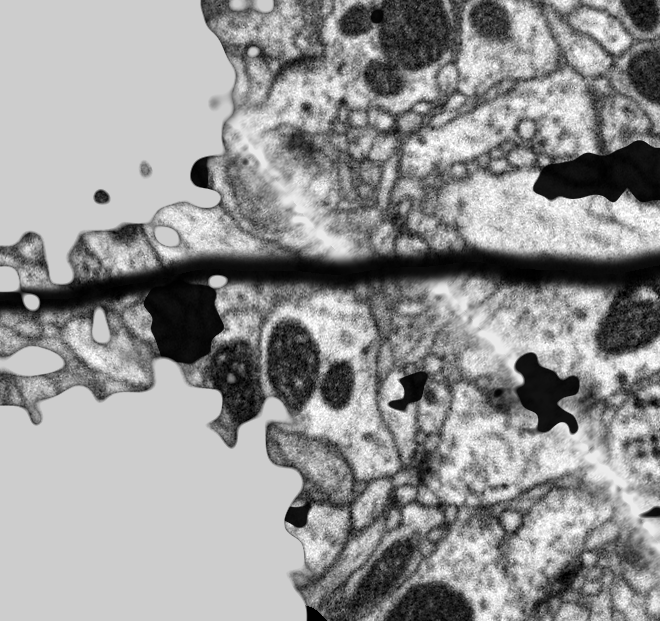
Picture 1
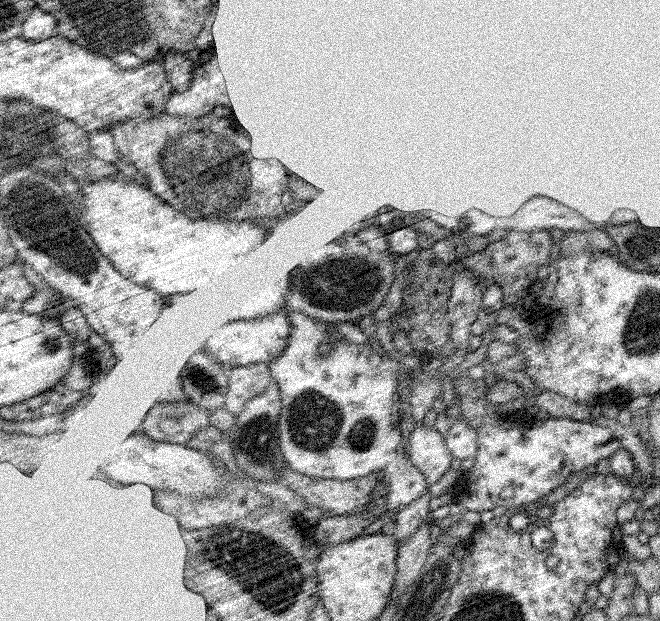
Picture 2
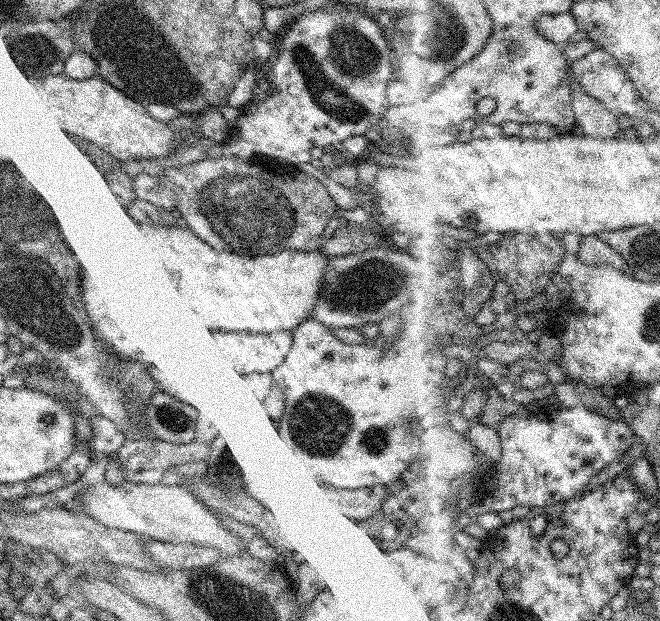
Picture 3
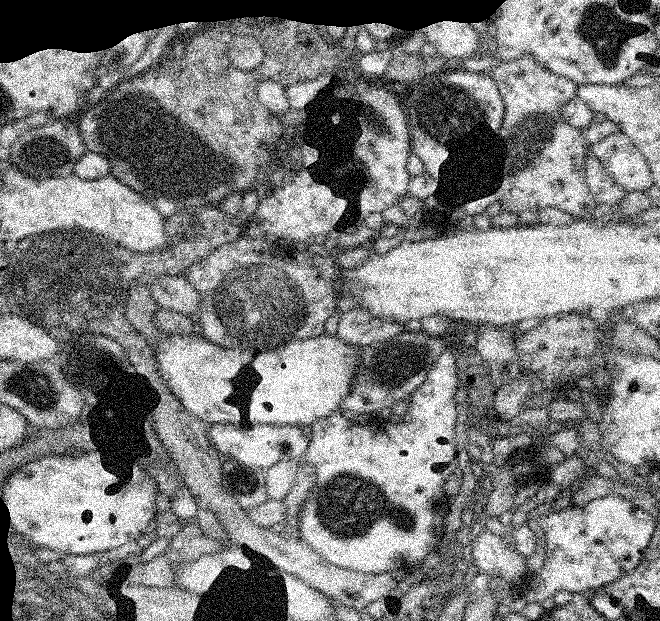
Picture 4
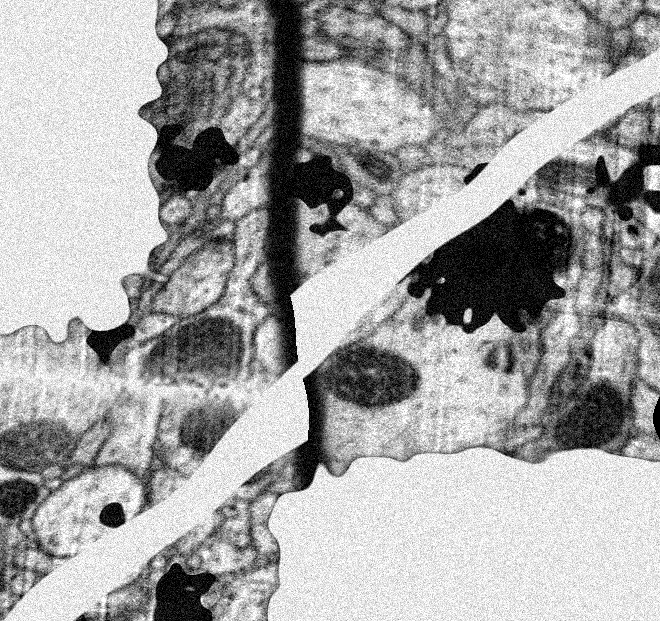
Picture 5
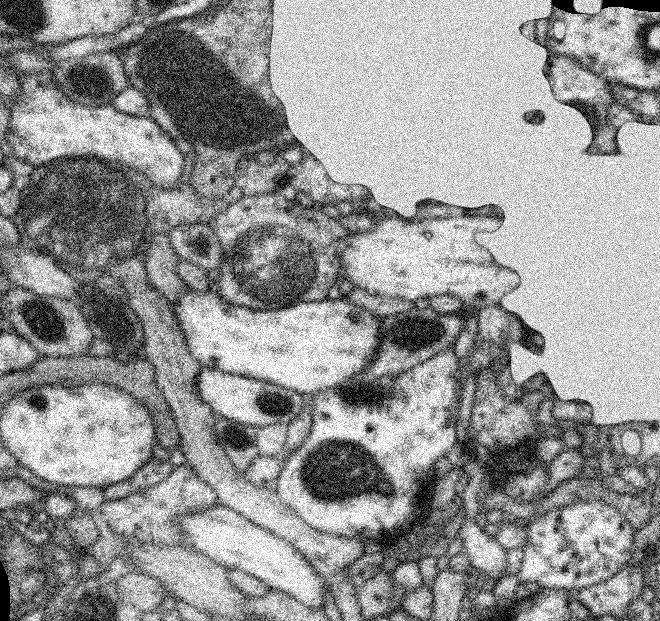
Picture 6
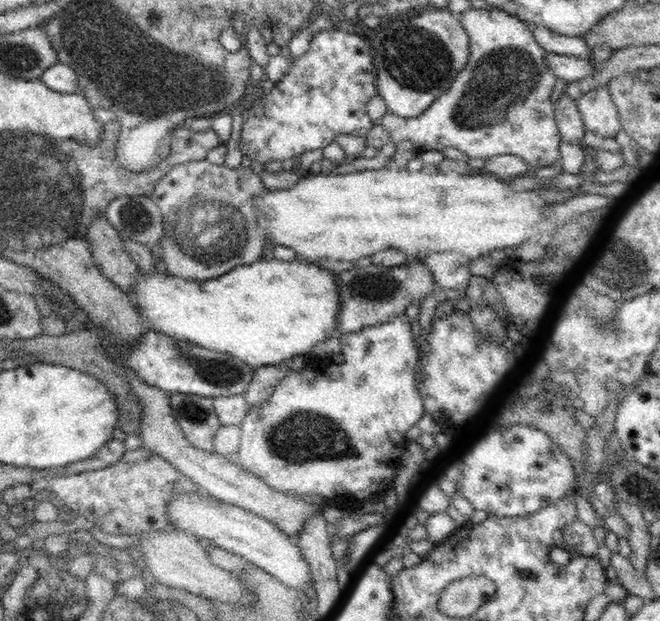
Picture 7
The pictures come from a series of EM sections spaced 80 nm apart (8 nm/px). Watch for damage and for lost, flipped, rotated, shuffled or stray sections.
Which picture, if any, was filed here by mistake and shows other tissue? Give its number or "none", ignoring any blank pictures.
5

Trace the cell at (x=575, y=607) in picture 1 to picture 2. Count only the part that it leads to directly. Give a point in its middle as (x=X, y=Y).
(x=620, y=603)

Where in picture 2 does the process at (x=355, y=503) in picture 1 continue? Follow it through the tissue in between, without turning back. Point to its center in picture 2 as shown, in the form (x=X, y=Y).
(x=413, y=515)

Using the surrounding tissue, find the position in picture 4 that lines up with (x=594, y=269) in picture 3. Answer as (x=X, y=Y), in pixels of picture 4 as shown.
(x=624, y=348)

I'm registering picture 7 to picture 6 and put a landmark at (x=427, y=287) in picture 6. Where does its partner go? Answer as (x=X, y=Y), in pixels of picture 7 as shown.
(x=367, y=243)

